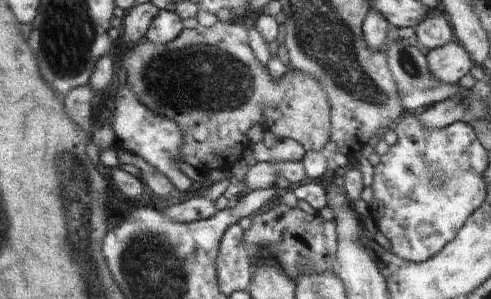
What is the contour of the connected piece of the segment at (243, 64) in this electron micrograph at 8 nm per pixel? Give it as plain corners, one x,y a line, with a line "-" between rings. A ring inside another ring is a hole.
220,21
212,27
199,24
194,29
183,27
174,40
164,44
142,40
117,62
127,69
128,86
138,95
141,103
151,107
151,111
157,115
167,115
185,129
187,143
183,145
180,155
184,167
191,167
197,172
230,172
233,165
243,158
244,151
251,146
245,131
249,131
249,127
256,123
264,130
271,130
279,139
295,139
307,152
321,152
332,140
333,120
325,88
312,75
293,69
280,79
273,80
269,70
260,62
257,63
247,41
249,35
243,24

